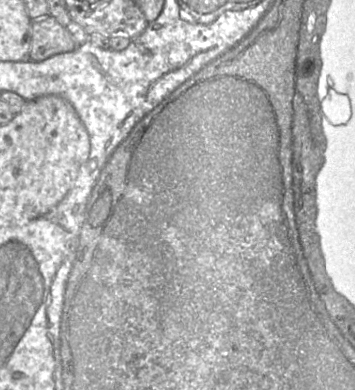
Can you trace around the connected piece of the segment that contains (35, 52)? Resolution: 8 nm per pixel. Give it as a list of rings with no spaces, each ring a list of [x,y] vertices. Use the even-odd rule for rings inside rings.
[[[52,16],[31,22],[31,47],[28,59],[43,61],[53,55],[70,52],[77,47],[65,27]]]

